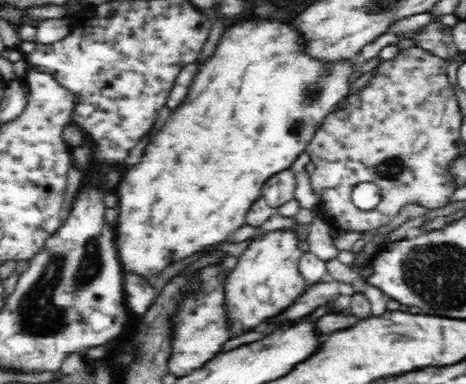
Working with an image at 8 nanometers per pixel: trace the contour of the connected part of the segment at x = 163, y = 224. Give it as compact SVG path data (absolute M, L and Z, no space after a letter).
M255 20L255 22L243 22L235 28L231 28L225 36L225 42L219 44L217 50L217 58L211 58L203 68L201 74L195 80L195 86L191 88L191 94L187 98L187 104L183 104L179 110L175 110L171 114L171 118L167 120L165 128L159 132L155 138L157 148L153 150L145 150L143 162L137 164L135 168L131 168L127 174L122 174L123 178L119 180L119 185L115 193L119 192L119 216L117 216L117 236L114 238L115 248L117 248L117 258L121 262L120 268L123 268L127 274L145 278L145 282L155 284L155 280L161 278L161 274L165 272L167 266L171 266L171 262L183 262L185 258L193 256L195 252L203 250L205 246L215 246L221 242L227 242L233 238L233 234L237 230L241 230L247 224L247 213L250 206L262 196L263 183L274 174L282 170L289 169L290 164L297 160L297 156L304 152L315 135L316 129L321 125L322 118L333 110L333 106L343 97L349 95L348 77L353 72L353 63L339 64L337 67L323 67L314 60L307 60L307 57L300 52L295 52L295 34L279 22L267 22L267 20Z

